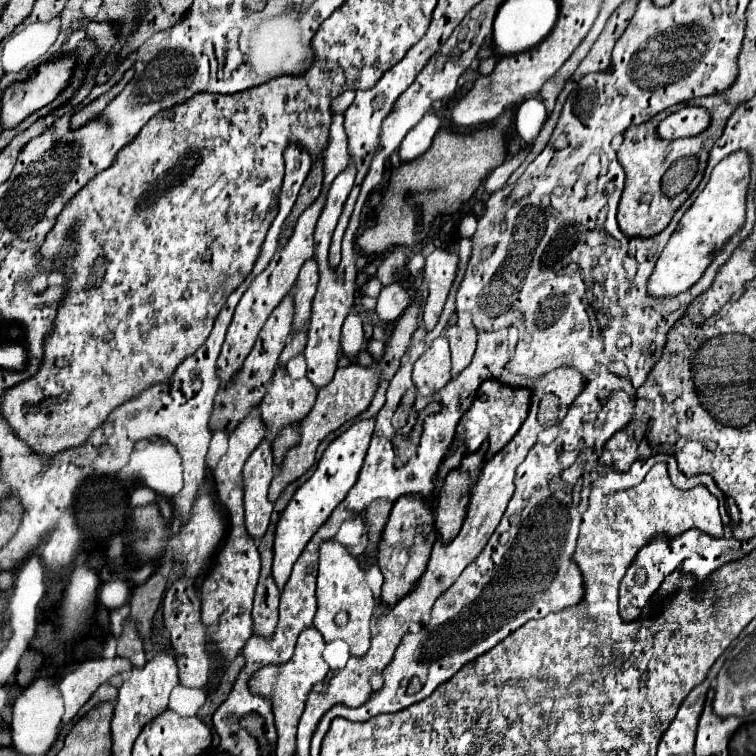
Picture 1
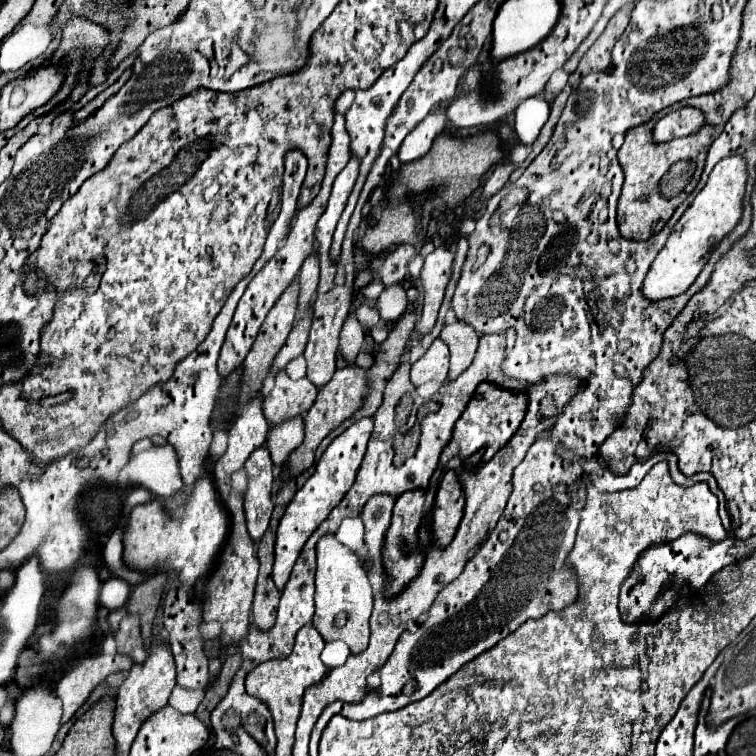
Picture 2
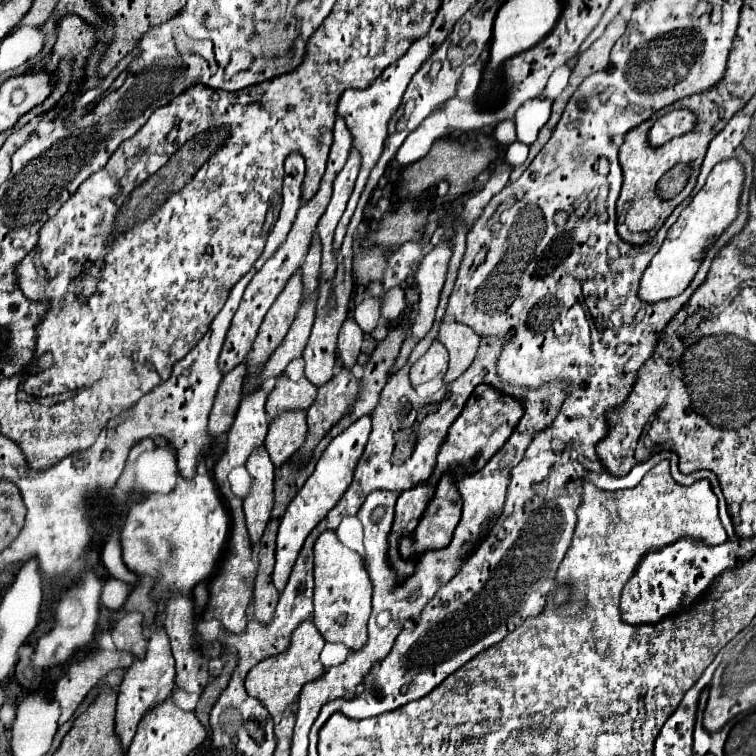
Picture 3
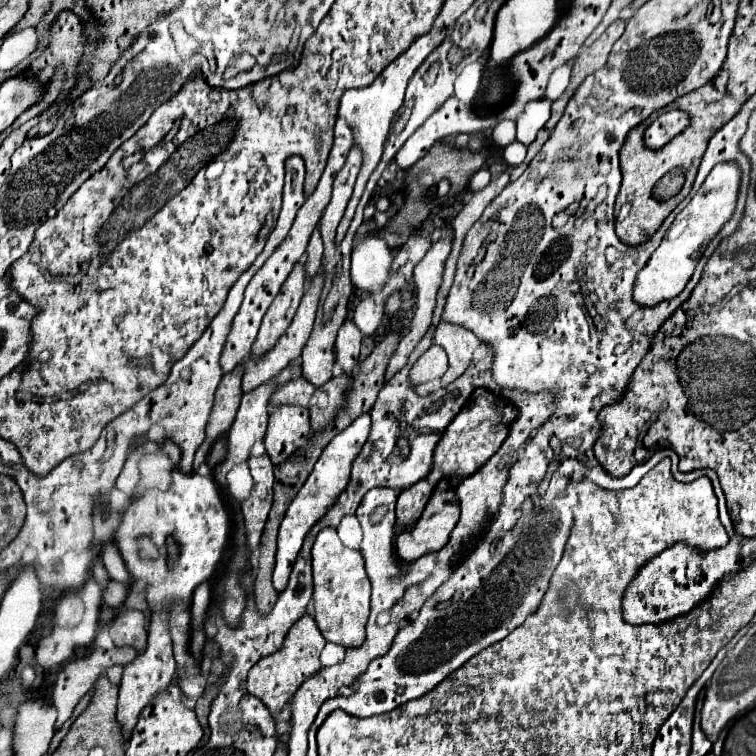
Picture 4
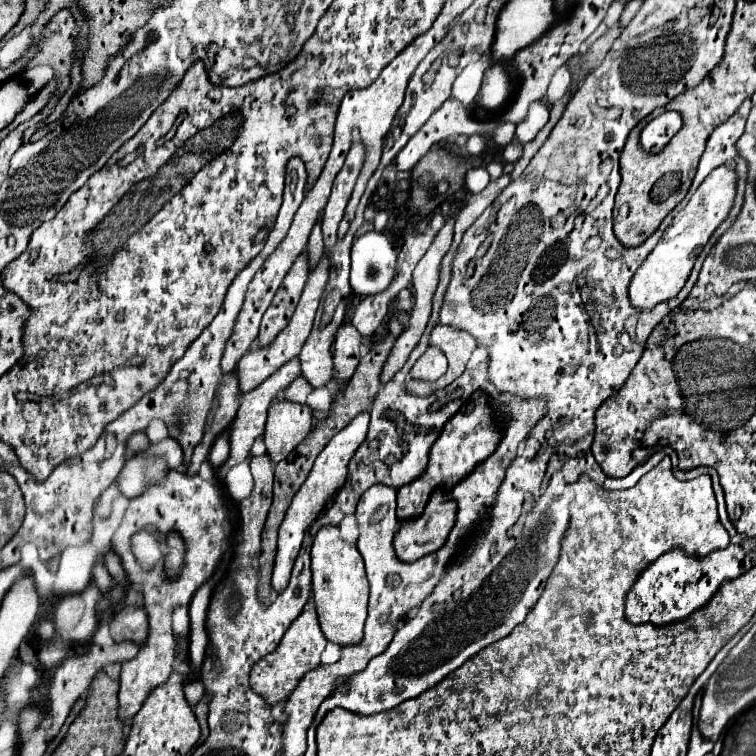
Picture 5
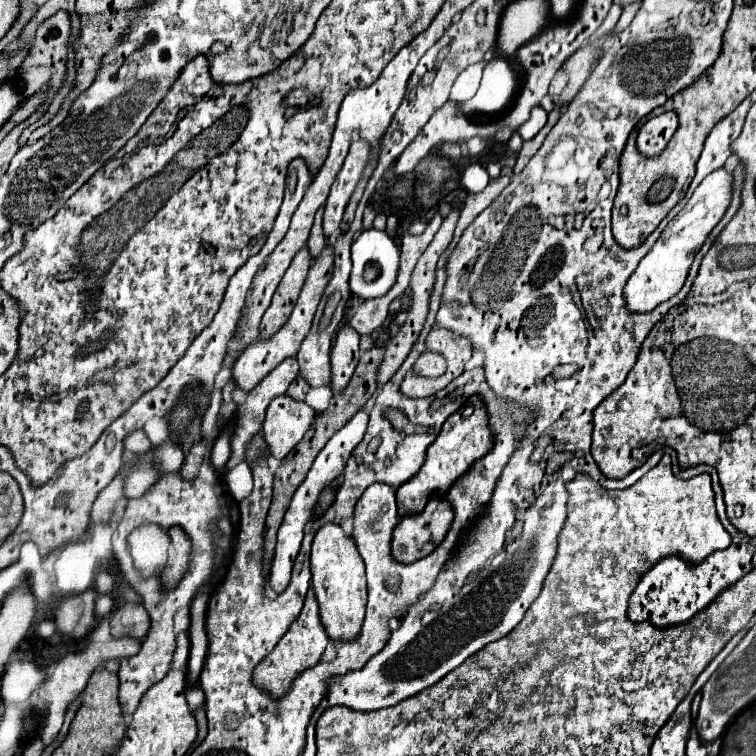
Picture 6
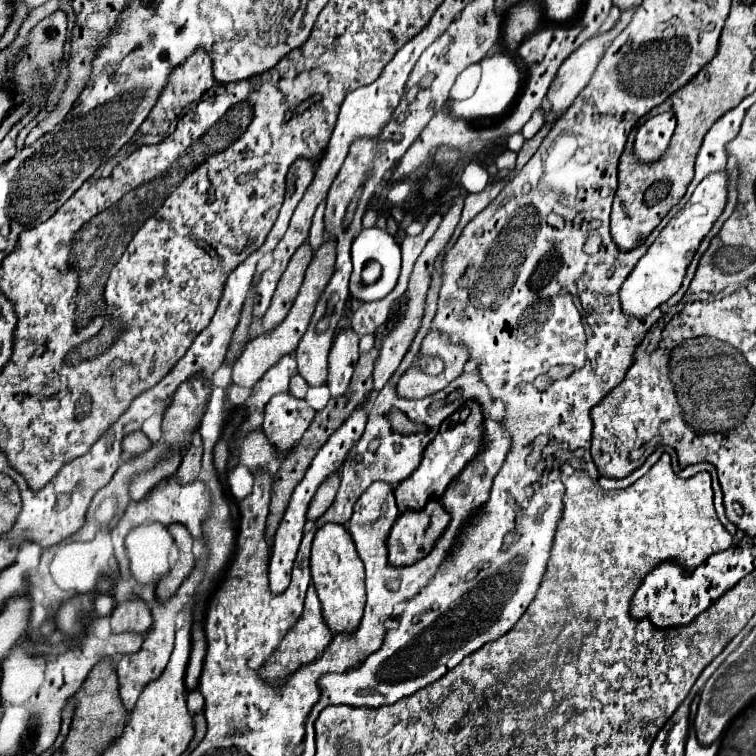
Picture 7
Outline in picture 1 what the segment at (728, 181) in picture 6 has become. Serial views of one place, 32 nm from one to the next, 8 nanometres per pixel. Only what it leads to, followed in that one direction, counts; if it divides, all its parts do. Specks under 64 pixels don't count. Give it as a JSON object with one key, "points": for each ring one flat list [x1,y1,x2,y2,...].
{"points":[[734,152,720,160,710,174,706,188,696,196,694,204,686,210,666,248,658,256,654,270,648,278,646,290,650,296,664,298,686,292,698,282,702,272,712,260,712,254,744,224,746,216,746,190,750,182,750,158,746,152]]}

